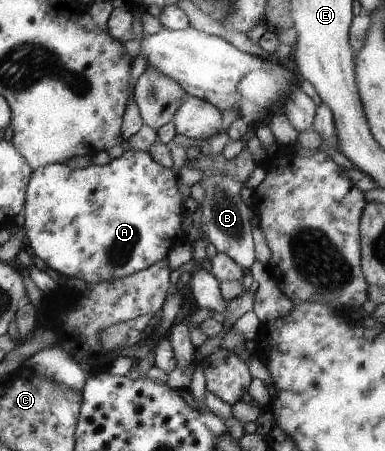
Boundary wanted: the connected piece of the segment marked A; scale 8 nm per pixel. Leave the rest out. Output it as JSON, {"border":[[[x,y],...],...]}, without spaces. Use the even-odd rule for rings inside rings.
{"border":[[[134,149],[125,150],[119,158],[110,159],[105,165],[90,165],[84,168],[74,169],[62,163],[50,163],[40,169],[33,170],[33,176],[30,179],[26,189],[26,198],[24,206],[24,231],[28,237],[28,244],[32,252],[42,258],[48,268],[52,268],[60,275],[68,278],[68,281],[84,285],[98,284],[98,282],[110,282],[114,278],[128,276],[137,273],[142,269],[148,268],[155,262],[160,262],[167,258],[170,250],[176,243],[186,242],[185,228],[183,227],[184,218],[182,218],[182,200],[180,200],[180,188],[176,184],[176,176],[172,168],[164,168],[158,164],[148,151],[135,151]]]}

